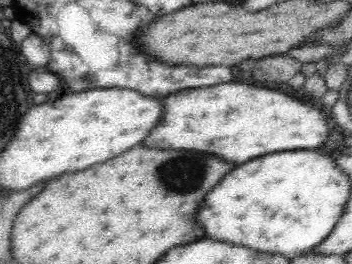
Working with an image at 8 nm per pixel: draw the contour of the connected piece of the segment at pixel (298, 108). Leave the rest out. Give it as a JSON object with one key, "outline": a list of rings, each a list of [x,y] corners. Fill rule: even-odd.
{"outline":[[[221,83],[207,89],[189,89],[187,93],[170,95],[167,99],[159,99],[162,101],[162,117],[139,143],[141,146],[157,148],[157,145],[167,145],[159,147],[167,150],[203,149],[203,153],[219,153],[219,157],[227,157],[227,161],[239,165],[267,153],[317,149],[331,133],[327,117],[319,105],[305,103],[273,89]]]}

